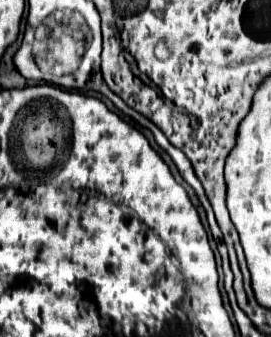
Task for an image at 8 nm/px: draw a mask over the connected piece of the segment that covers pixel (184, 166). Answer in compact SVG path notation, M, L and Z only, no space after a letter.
M152 125L152 127L148 127L152 133L154 133L154 137L156 137L156 143L172 157L172 161L176 163L176 167L178 167L178 171L180 171L180 175L184 177L184 181L196 191L196 195L198 195L198 199L200 199L200 203L202 203L202 207L206 209L206 215L208 215L208 223L210 223L210 231L212 231L212 235L214 237L222 237L222 233L220 233L220 229L218 229L218 225L216 225L216 219L214 219L214 213L212 213L212 207L210 207L210 203L208 203L208 199L206 199L206 195L204 195L204 189L202 189L202 183L198 181L198 177L196 177L196 173L194 173L194 167L192 167L192 163L190 163L190 159L180 151L180 149L176 149L166 137L164 137L164 133L156 127L156 125Z

